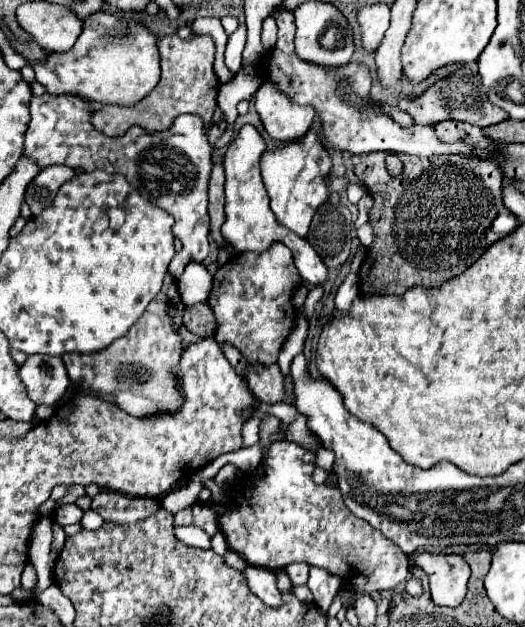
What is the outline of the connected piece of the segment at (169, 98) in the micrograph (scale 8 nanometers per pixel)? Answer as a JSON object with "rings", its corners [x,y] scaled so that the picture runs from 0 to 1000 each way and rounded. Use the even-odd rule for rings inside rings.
{"rings":[[[316,57],[301,70],[305,96],[309,96],[309,124],[301,137],[263,166],[248,172],[229,169],[190,169],[175,182],[175,198],[187,211],[202,217],[236,217],[244,204],[270,201],[282,211],[309,211],[328,201],[335,185],[343,182],[377,182],[389,191],[392,214],[404,204],[404,188],[411,179],[411,150],[415,150],[415,124],[404,112],[408,99],[408,67],[400,57],[373,57],[343,61],[343,57]]]}

